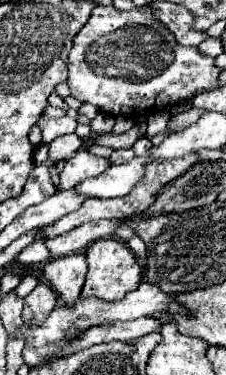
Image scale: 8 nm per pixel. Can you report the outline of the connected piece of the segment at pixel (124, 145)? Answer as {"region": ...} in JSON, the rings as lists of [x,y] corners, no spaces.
{"region":[[[138,121],[134,123],[134,127],[122,135],[114,135],[114,133],[104,133],[96,137],[98,145],[106,145],[110,149],[130,149],[136,141],[140,139],[140,125]]]}

